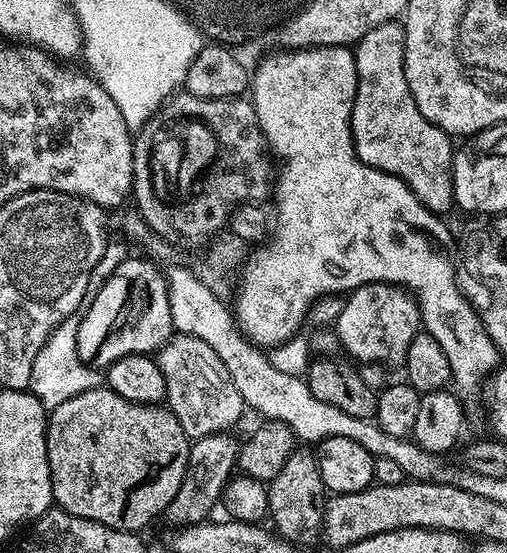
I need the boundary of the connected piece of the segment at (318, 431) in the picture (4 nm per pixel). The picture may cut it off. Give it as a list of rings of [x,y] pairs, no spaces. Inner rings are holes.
[[[178,265],[178,268],[168,271],[166,278],[168,280],[168,300],[170,301],[170,313],[173,328],[184,335],[192,335],[198,339],[202,339],[204,343],[208,343],[218,357],[224,362],[224,366],[228,369],[231,380],[234,381],[238,393],[240,393],[245,406],[252,406],[267,417],[267,420],[277,421],[290,425],[292,432],[295,433],[297,440],[318,445],[322,440],[328,440],[330,437],[347,437],[352,441],[357,441],[358,445],[362,446],[373,458],[387,457],[390,461],[395,461],[401,466],[405,478],[418,483],[432,484],[452,484],[455,488],[460,486],[460,479],[464,479],[465,464],[452,463],[445,454],[422,449],[415,440],[402,439],[390,436],[381,429],[373,420],[351,417],[350,414],[342,412],[342,409],[337,409],[334,405],[329,405],[324,401],[318,400],[310,393],[308,382],[301,376],[296,376],[288,373],[282,373],[271,362],[271,358],[255,344],[244,338],[239,330],[231,310],[226,309],[225,305],[216,297],[214,290],[209,284],[198,279],[194,274],[183,265]]]

